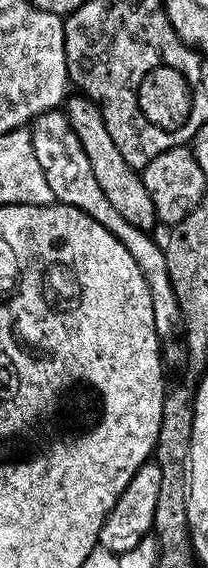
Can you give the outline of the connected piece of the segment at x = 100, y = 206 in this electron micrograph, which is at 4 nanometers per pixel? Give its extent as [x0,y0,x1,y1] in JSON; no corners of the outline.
[29,109,183,343]

